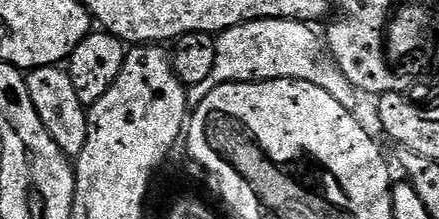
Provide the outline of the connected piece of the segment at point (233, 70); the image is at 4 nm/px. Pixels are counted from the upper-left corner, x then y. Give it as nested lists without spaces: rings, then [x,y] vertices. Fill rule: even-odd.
[[[250,20],[247,24],[238,24],[218,33],[217,62],[213,62],[213,70],[202,82],[187,88],[188,105],[194,106],[205,102],[207,95],[222,84],[259,84],[263,80],[304,80],[313,86],[321,86],[349,114],[353,114],[363,123],[368,137],[379,138],[384,135],[379,121],[379,109],[374,103],[366,104],[364,93],[345,74],[341,74],[337,63],[324,41],[314,32],[310,23],[302,20]]]

